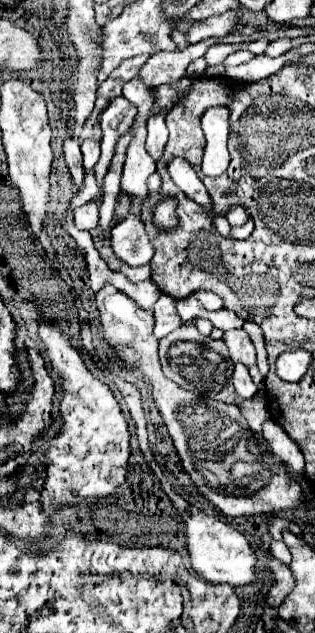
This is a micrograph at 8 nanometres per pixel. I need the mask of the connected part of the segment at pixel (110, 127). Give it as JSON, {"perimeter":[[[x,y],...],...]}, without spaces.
{"perimeter":[[[122,95],[115,98],[107,110],[101,114],[101,130],[103,130],[103,138],[101,138],[101,156],[99,162],[95,164],[93,172],[95,172],[95,180],[99,184],[99,188],[103,188],[103,178],[109,170],[111,158],[115,154],[115,144],[117,140],[129,132],[131,124],[137,115],[135,104],[131,104]]]}

